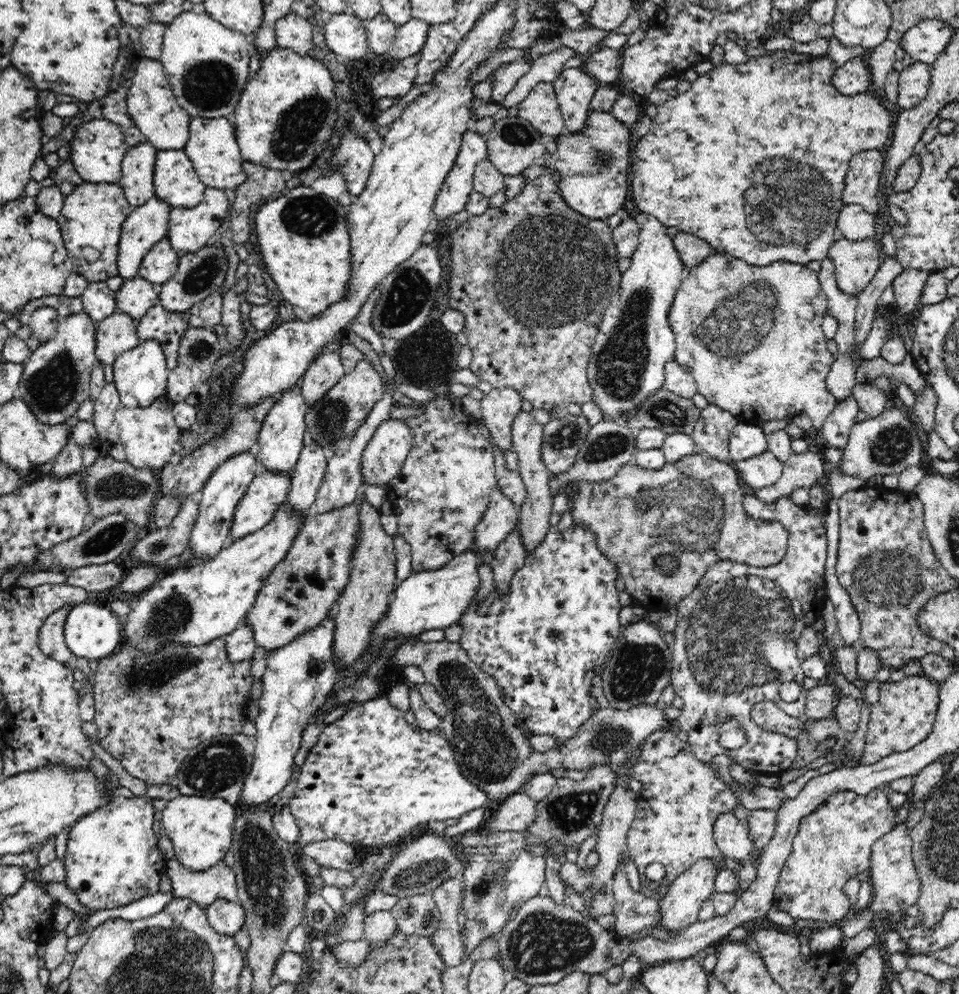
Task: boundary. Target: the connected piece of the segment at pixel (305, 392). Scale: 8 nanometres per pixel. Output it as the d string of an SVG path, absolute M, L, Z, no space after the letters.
M337 350L318 356L300 378L300 391L308 408L313 407L344 375L344 364Z

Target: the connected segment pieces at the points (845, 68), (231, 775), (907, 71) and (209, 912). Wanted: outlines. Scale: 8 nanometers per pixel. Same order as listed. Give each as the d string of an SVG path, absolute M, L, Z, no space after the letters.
M856 57L836 69L834 87L844 95L856 95L872 90L868 66L863 57Z
M238 733L220 735L202 741L189 750L187 757L178 769L175 784L184 796L200 798L221 798L232 805L238 806L244 781L250 772L254 760L255 737Z
M913 60L899 73L898 104L904 110L917 106L927 96L931 84L931 65Z
M217 898L204 909L210 926L220 934L232 936L244 927L244 907L237 901Z

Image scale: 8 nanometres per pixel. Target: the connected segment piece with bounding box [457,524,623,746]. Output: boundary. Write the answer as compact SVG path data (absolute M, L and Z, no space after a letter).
M572 524L568 530L553 529L546 534L546 538L540 542L540 546L536 550L528 553L522 569L512 577L509 592L504 594L504 597L496 595L496 590L493 590L490 596L482 602L478 602L474 598L466 610L465 616L458 621L457 626L462 627L463 631L458 643L468 653L470 660L474 661L482 671L496 679L499 691L504 694L502 698L505 700L505 704L509 709L512 709L512 712L518 714L517 721L526 734L553 734L557 738L556 745L561 746L568 738L572 738L580 726L590 718L592 714L590 706L592 678L595 674L599 674L605 665L613 644L619 638L623 628L619 620L619 610L622 606L619 602L619 592L616 589L618 574L618 568L616 569L616 566L604 556L603 551L597 545L594 533L589 528Z

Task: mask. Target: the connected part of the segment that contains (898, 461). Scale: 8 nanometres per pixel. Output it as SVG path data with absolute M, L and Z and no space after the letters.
M890 402L886 410L876 418L868 417L864 421L854 423L849 432L848 442L841 449L843 455L839 460L839 469L868 485L868 480L874 476L897 475L908 466L920 466L925 460L921 433L920 426L914 419L908 419L903 411Z

